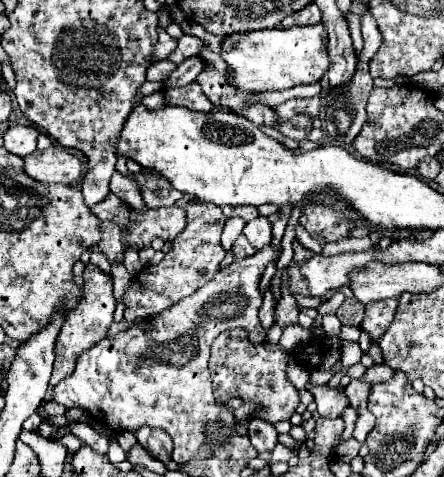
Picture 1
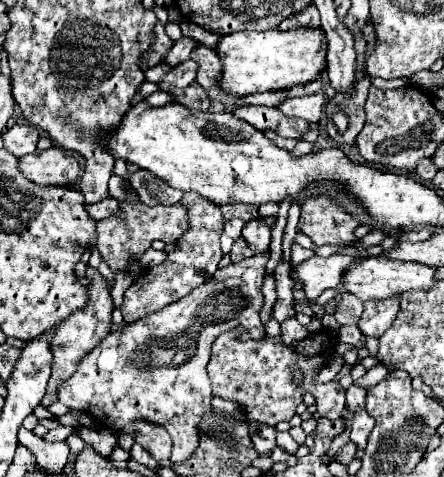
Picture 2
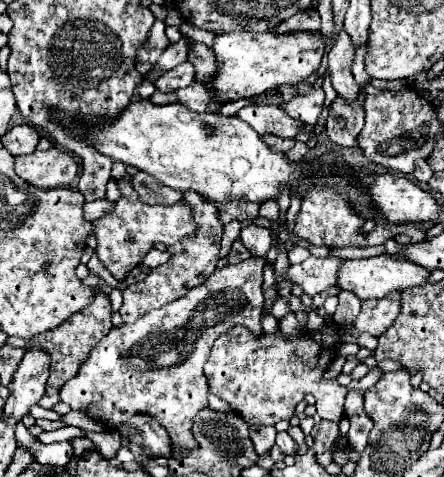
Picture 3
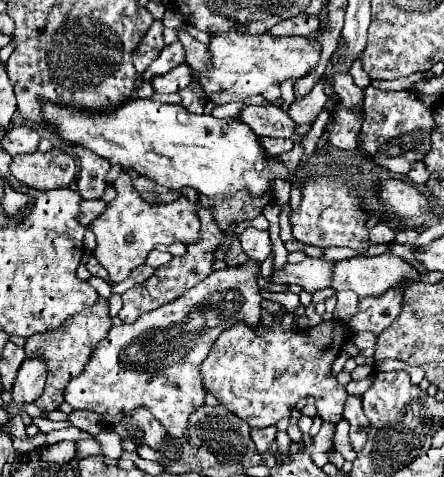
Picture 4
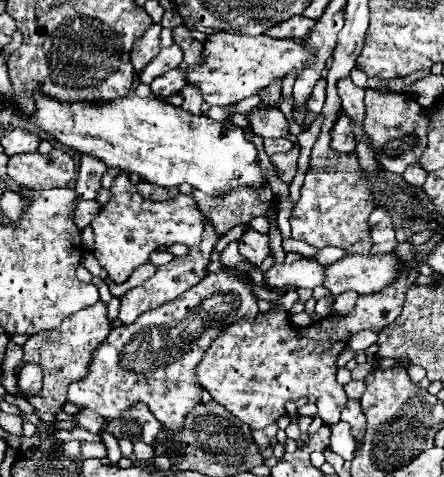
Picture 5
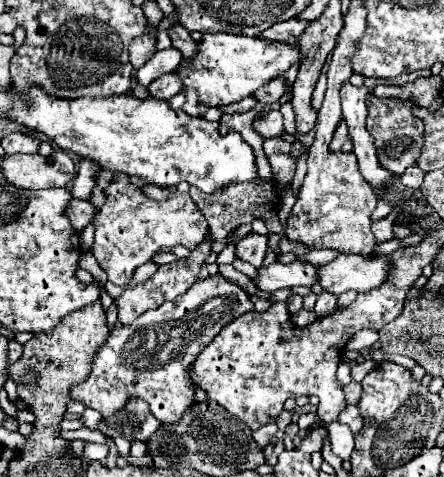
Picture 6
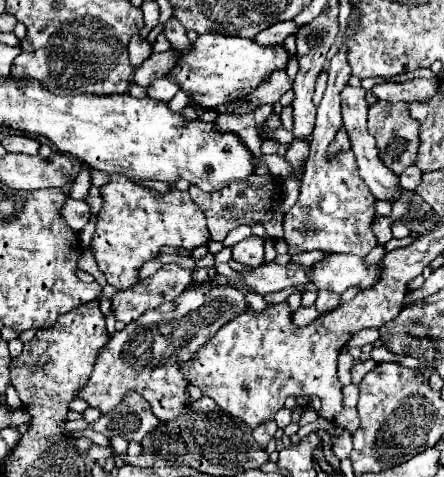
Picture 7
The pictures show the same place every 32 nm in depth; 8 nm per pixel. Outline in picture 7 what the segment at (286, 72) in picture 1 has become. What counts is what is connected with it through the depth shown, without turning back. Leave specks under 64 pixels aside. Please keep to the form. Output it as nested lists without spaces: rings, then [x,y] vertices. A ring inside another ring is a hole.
[[[202,34],[188,54],[180,54],[178,64],[170,70],[170,76],[184,92],[192,92],[198,106],[216,108],[248,96],[248,92],[256,90],[272,72],[286,70],[290,58],[292,54],[282,44],[264,46],[240,36]]]

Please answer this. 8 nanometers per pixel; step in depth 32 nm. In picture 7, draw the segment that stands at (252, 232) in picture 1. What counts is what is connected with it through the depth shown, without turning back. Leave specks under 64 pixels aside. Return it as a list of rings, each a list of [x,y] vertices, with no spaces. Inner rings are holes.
[[[250,236],[232,248],[232,258],[258,268],[264,262],[264,238]]]

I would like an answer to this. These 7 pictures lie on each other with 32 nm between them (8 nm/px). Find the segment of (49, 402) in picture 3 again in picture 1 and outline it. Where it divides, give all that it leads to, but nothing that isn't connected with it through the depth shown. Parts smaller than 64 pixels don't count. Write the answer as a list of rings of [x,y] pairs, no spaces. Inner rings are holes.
[[[88,262],[86,268],[84,268],[82,278],[84,278],[84,284],[82,284],[80,304],[76,304],[76,308],[72,312],[68,312],[68,316],[64,320],[64,326],[62,326],[62,330],[58,334],[58,340],[56,340],[56,362],[54,362],[54,372],[52,372],[52,380],[50,380],[50,388],[48,388],[46,400],[52,400],[52,388],[56,386],[56,382],[60,382],[62,378],[66,378],[66,376],[70,376],[74,372],[76,358],[82,352],[86,352],[90,346],[100,342],[106,336],[110,324],[114,322],[116,298],[112,294],[112,288],[114,288],[112,276],[102,272],[92,262]]]

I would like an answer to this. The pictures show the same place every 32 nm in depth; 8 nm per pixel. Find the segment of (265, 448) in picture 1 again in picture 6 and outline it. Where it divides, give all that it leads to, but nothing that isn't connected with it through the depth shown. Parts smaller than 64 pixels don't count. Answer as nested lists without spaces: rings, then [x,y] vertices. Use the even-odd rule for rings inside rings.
[[[274,422],[266,424],[260,430],[254,430],[254,440],[256,440],[256,444],[260,444],[260,448],[266,448],[272,442],[276,432],[278,432],[278,426]]]

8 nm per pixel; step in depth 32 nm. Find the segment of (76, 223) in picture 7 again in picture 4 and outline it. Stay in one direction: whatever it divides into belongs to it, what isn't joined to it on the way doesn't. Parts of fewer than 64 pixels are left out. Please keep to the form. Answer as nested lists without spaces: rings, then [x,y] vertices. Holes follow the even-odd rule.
[[[84,200],[82,206],[80,206],[80,222],[82,224],[90,224],[92,220],[96,220],[104,208],[108,208],[108,204],[104,200]]]

